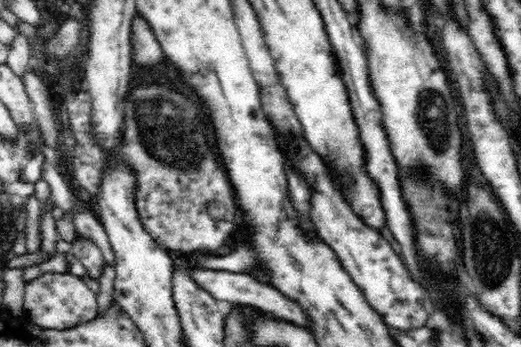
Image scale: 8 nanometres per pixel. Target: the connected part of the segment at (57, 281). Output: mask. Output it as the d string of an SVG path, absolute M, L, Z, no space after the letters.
M44 273L42 276L39 276L26 284L24 290L23 311L28 312L27 319L30 320L32 324L42 329L64 331L92 321L97 316L96 293L90 290L84 282L82 282L80 276L62 273Z

